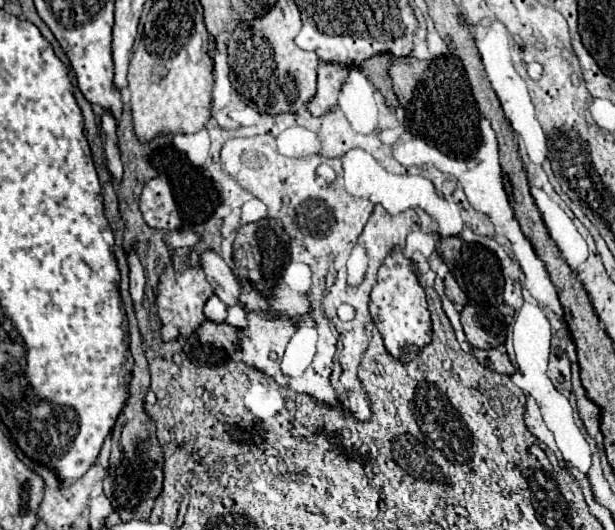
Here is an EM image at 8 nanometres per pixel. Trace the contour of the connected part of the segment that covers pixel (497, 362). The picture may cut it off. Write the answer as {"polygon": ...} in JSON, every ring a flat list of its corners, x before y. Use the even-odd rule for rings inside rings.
{"polygon":[[499,346,499,348,491,348,491,350,473,350,473,356,481,362,481,364,485,364,487,368,491,368,491,370,495,370,495,372,501,372,501,374,507,374,507,376,511,376,511,374,515,374,515,366,511,364,511,360,509,360,509,356,507,356,507,352,505,352,505,348,503,346]]}

